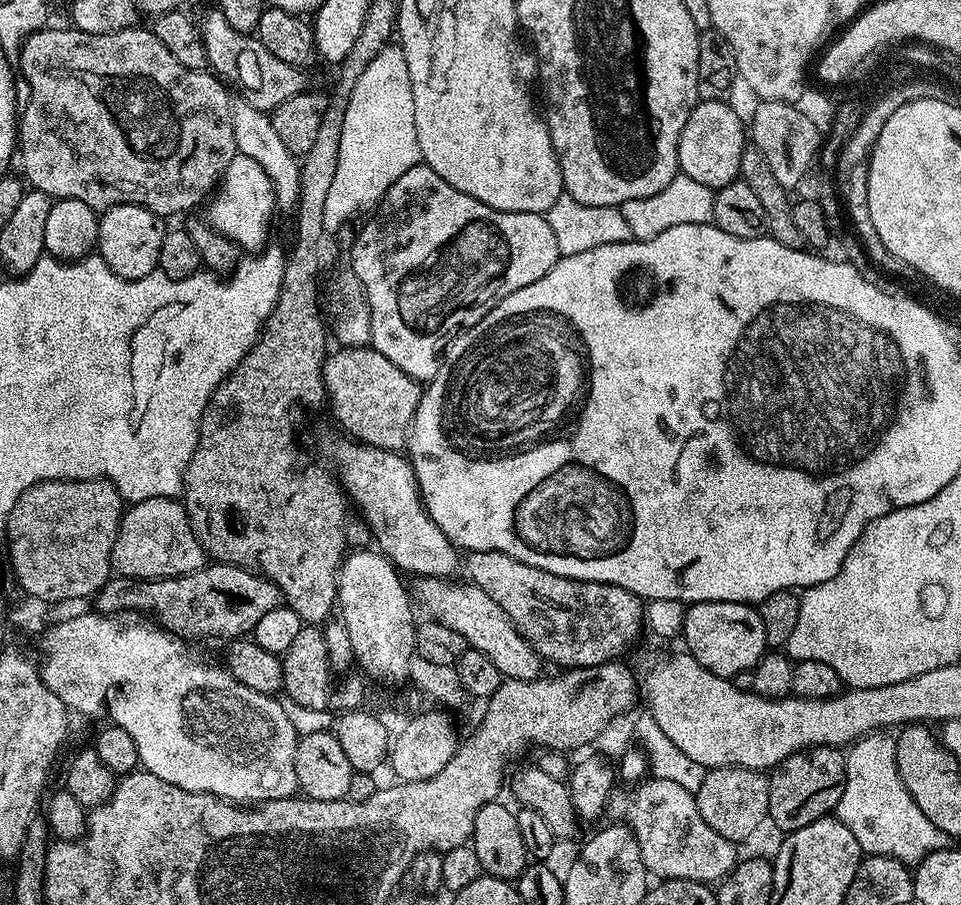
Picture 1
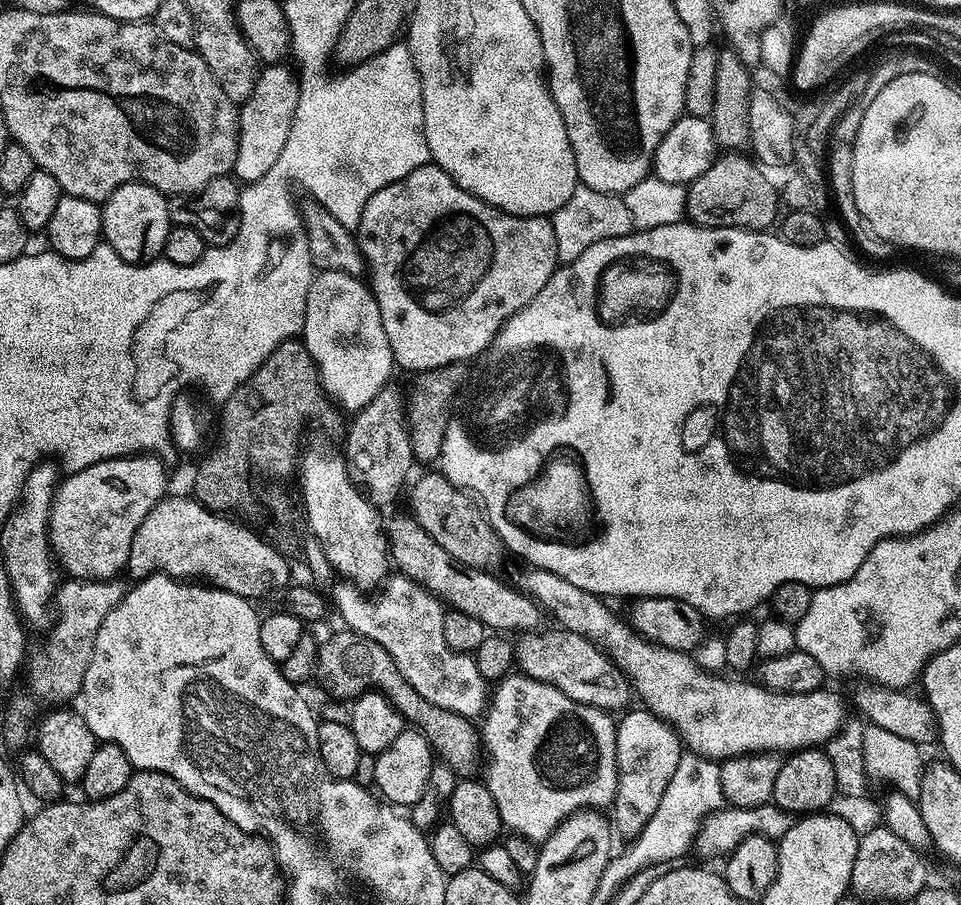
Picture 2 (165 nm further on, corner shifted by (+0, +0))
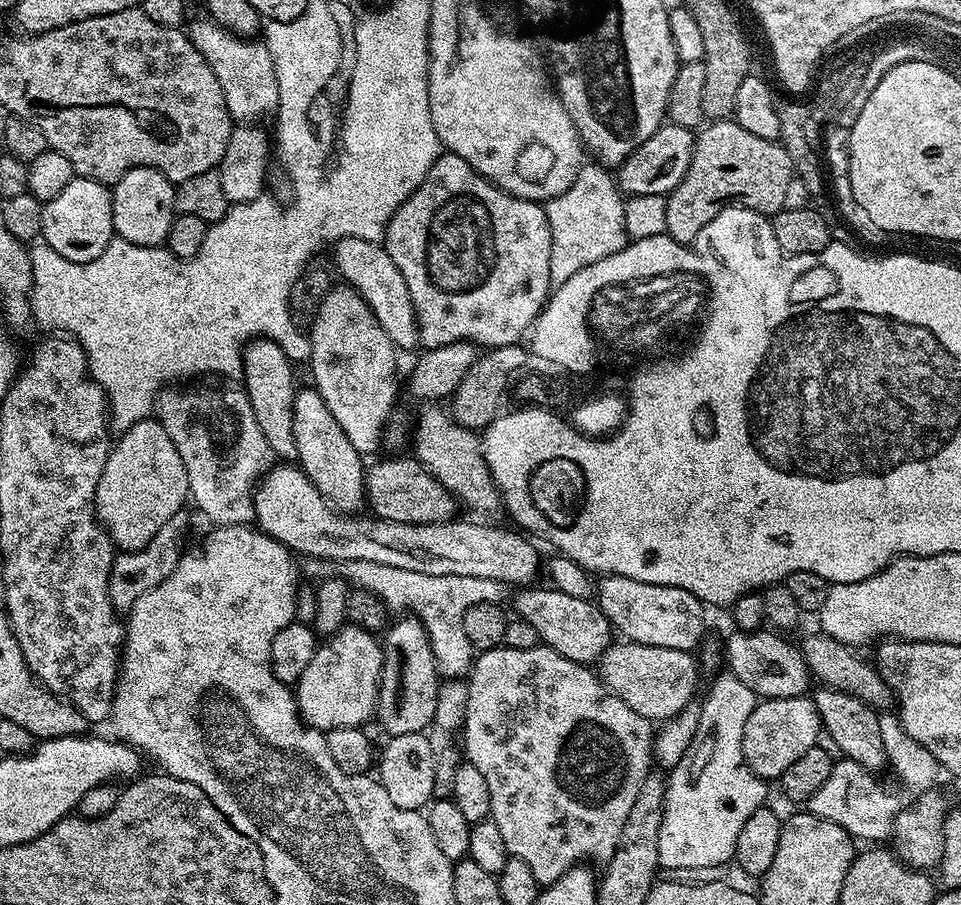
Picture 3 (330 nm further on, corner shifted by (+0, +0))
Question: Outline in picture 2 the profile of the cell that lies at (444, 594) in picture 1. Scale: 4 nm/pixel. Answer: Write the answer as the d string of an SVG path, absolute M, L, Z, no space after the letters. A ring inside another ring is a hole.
M563 630L540 631L525 631L519 637L521 640L515 641L516 664L523 675L562 690L562 694L566 694L566 698L574 698L574 702L602 708L609 714L615 713L615 708L624 710L629 707L628 679L624 677L624 671L598 645L582 638L582 634Z

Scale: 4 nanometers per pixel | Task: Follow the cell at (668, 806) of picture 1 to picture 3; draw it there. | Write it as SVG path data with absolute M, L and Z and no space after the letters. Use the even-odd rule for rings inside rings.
M837 759L830 770L830 778L826 778L826 783L815 794L810 794L806 802L807 812L818 818L826 818L826 822L842 826L842 830L846 830L857 841L887 841L891 837L902 801L894 789L887 788L876 776L879 775L873 774L854 760Z

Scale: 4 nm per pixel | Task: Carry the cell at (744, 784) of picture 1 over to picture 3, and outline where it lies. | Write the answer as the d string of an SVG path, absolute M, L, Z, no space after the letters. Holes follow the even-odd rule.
M811 695L794 696L790 698L774 698L773 700L761 699L755 710L746 718L746 726L742 730L742 754L755 776L760 776L765 782L775 781L791 764L798 762L806 750L817 747L816 739L822 729L820 715L816 709L815 699Z

